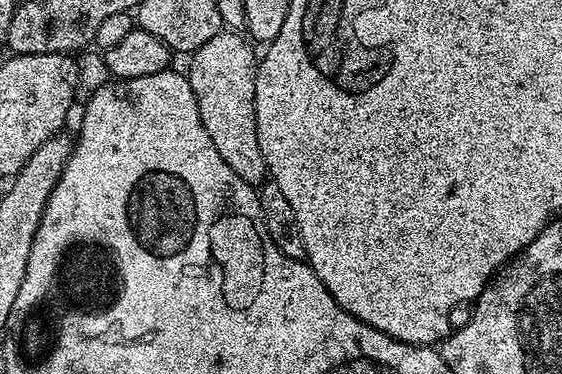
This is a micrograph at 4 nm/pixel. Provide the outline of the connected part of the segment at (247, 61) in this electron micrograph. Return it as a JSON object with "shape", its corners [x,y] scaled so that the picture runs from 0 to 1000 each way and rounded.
{"shape":[[[393,80],[386,99],[372,99],[365,120],[338,139],[340,171],[329,182],[329,198],[343,238],[343,259],[351,259],[358,334],[365,334],[365,356],[379,366],[386,409],[393,409],[400,441],[407,441],[407,452],[415,452],[415,463],[422,463],[429,484],[461,495],[477,476],[477,463],[472,420],[464,420],[464,388],[457,388],[457,136],[454,147],[452,131],[456,134],[423,80]]]}

